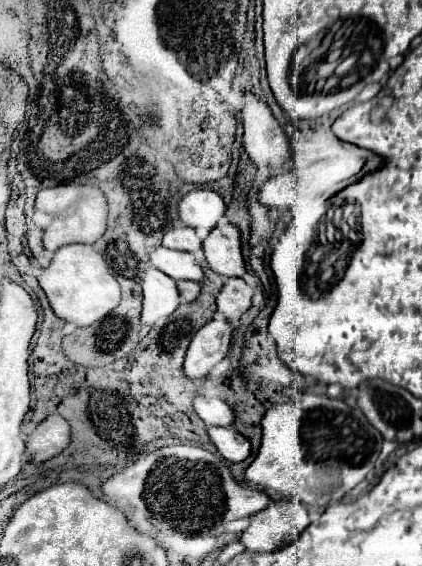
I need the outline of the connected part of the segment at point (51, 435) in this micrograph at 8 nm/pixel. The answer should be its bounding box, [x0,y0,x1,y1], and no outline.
[26,416,70,464]

